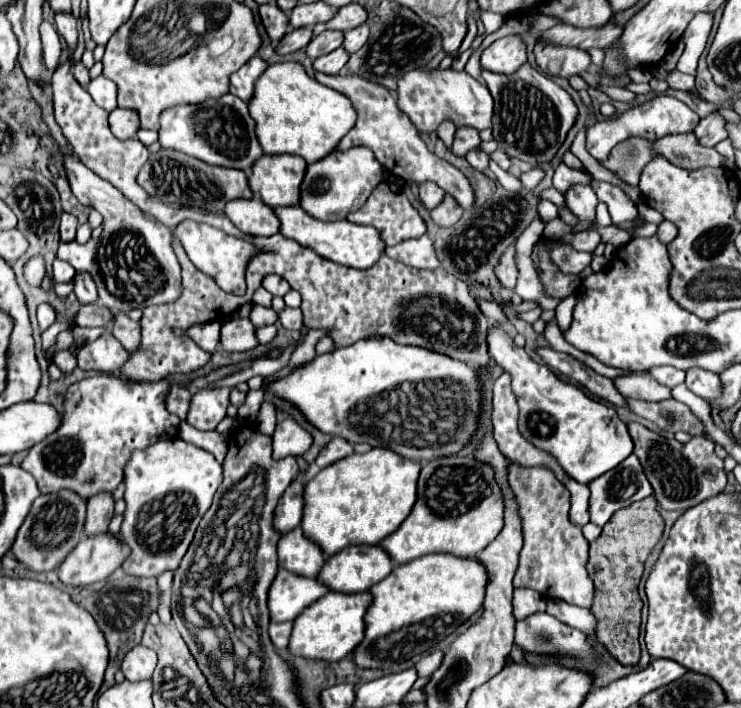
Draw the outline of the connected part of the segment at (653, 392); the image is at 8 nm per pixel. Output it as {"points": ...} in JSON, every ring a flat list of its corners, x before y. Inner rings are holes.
{"points":[[631,374,631,376,621,376,613,380,617,390,625,398,635,398,635,400,647,400,647,402,661,402,671,398,671,388,661,386,657,380,649,378,647,374]]}

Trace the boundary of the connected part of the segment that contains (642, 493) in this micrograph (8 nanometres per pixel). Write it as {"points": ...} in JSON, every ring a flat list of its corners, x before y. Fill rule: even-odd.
{"points":[[631,454,617,470,609,470,601,478,589,482,589,516,597,526,605,526,609,518,623,506,643,500,653,494,649,480,643,474,639,458]]}

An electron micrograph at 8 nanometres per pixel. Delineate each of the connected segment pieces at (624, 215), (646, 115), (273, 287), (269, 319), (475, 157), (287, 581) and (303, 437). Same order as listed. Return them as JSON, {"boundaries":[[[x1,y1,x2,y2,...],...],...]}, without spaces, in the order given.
{"boundaries":[[[593,180,591,186,593,186,599,202,605,202,609,206,609,214,611,214,611,220,615,226,637,218,635,202,619,186,613,186,609,182,597,182,597,180]],[[659,94,651,100,623,112,619,118,607,118,603,122,595,122,587,130,587,150,597,160,607,160,613,146,617,146,623,138,639,136,639,138,645,138,645,140,659,140,659,138,669,136,669,134,685,134,685,132,693,132,693,128,699,124,699,120,701,118,681,100,677,100,673,96,667,96,667,94]],[[267,276,265,280,263,280,263,288,267,290,267,292,271,292,273,296,285,296,287,292,291,292,291,286,281,278,281,276]],[[253,304,251,308,251,314,249,314,251,322,255,328,259,326,267,326,267,324,275,324,277,320,277,312,273,308,265,308,265,306,259,306,259,304]],[[479,148,469,150,465,158,467,158,467,162,469,162,473,168,477,168,477,170,485,170,485,168,489,166,489,156,487,156,483,150,479,150]],[[279,570,269,588,271,622,295,620,323,594,327,594,327,590,315,578,301,578,287,570]],[[291,418,277,424,273,434,273,458,281,460,287,456,301,456,309,450,313,438,307,430,295,424]]]}

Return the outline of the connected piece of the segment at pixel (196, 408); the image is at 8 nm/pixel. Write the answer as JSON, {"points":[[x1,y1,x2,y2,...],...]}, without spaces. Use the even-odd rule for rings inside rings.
{"points":[[205,388,191,398,187,422,197,430,215,430,217,424,227,416,231,388]]}

